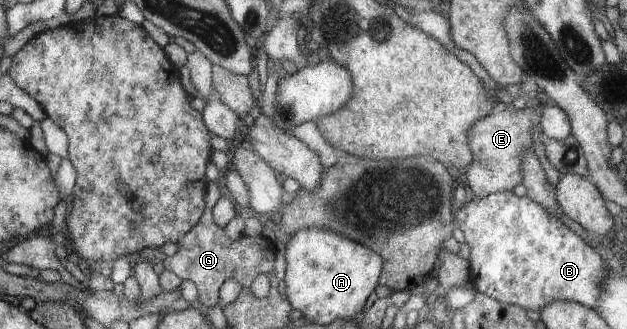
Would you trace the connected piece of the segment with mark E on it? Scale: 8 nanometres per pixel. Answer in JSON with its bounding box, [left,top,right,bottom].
[464,105,542,197]

